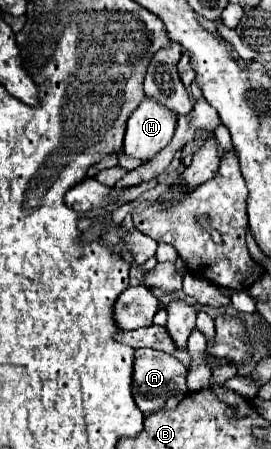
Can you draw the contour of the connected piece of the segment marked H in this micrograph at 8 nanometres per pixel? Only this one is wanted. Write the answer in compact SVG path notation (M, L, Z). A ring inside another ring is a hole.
M146 95L128 119L124 153L150 161L172 139L176 119L176 113Z

